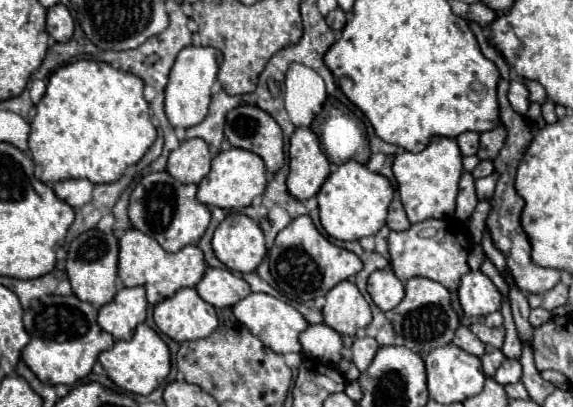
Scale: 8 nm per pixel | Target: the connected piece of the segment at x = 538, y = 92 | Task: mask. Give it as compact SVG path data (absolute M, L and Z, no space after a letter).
M524 81L524 83L526 83L526 87L528 87L528 91L530 91L530 101L532 101L532 103L542 105L542 103L548 101L548 95L544 93L544 87L540 87L536 81Z

